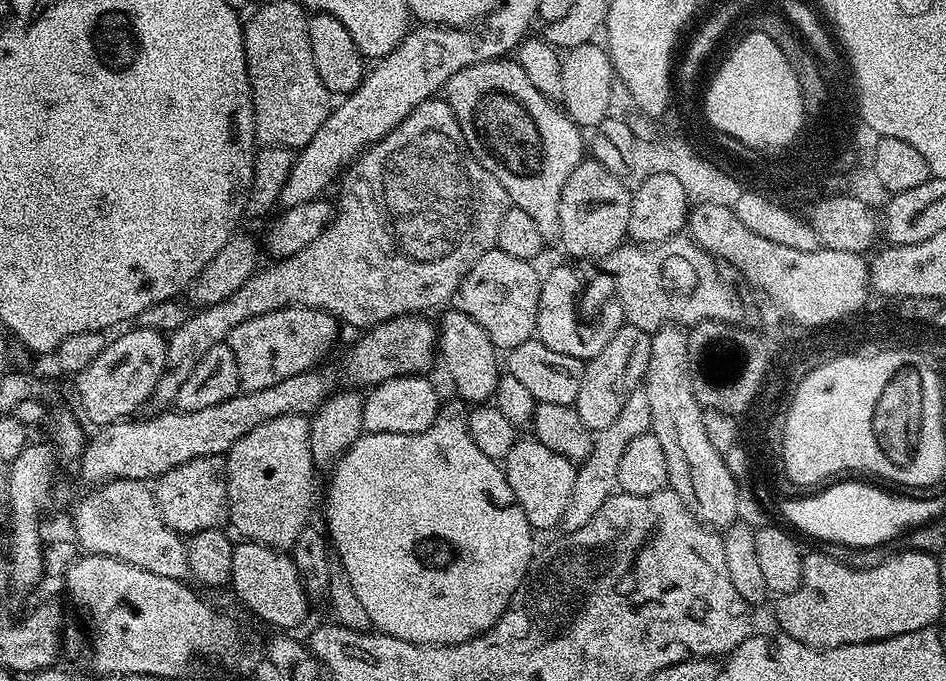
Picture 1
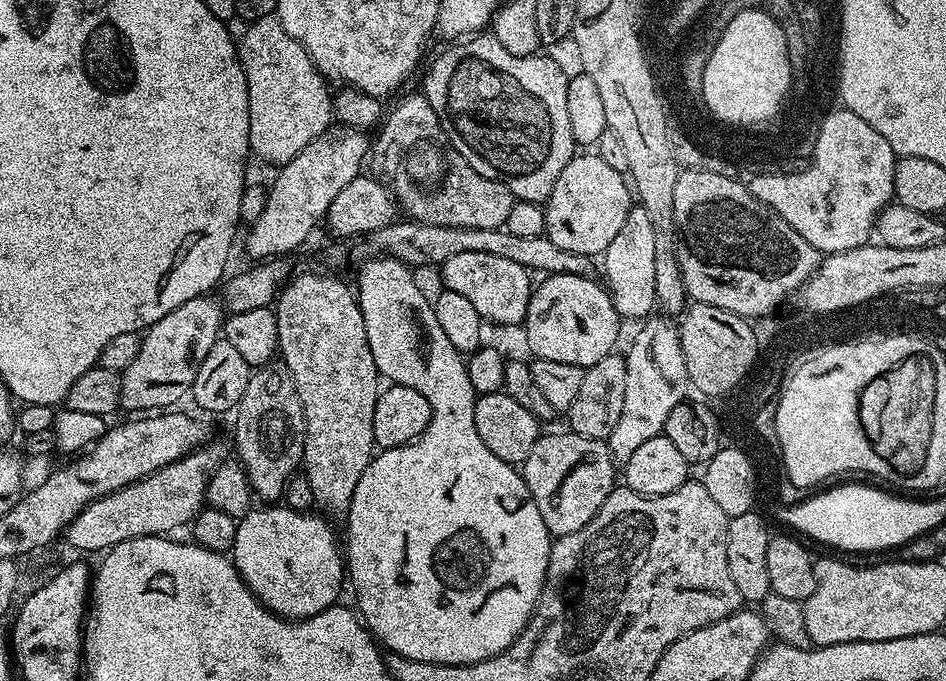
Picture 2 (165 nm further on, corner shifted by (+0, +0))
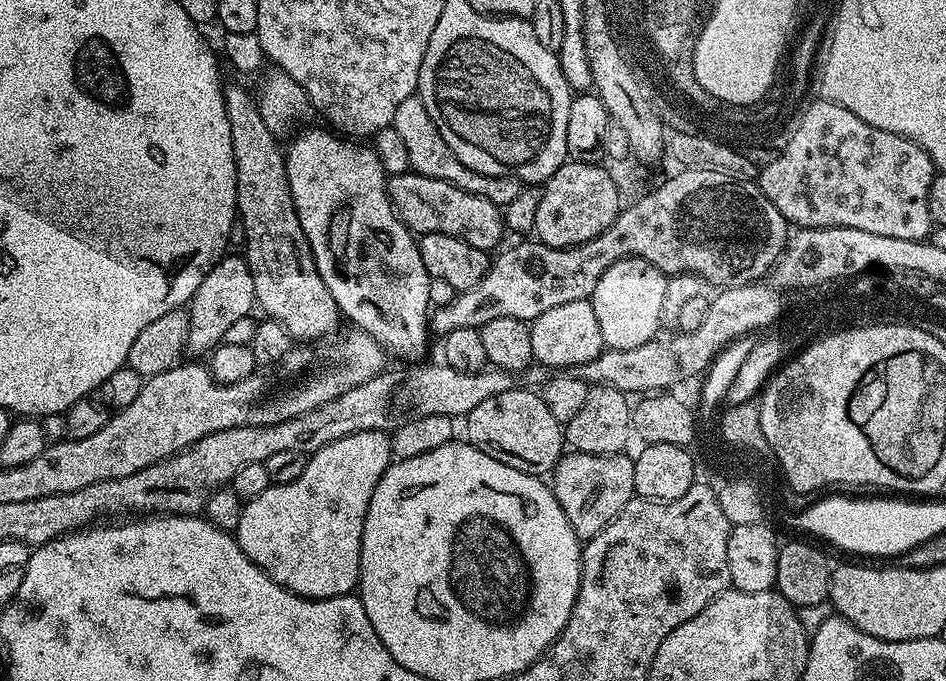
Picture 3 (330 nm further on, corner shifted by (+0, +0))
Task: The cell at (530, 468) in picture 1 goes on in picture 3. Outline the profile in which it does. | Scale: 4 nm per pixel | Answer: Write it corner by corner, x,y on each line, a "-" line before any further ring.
569,451
561,456
555,468
550,473
550,487
558,498
558,506
562,506
562,514
570,522
570,526
576,531
581,541
587,542
594,534
598,534
620,511
633,499
636,487
634,486
635,459
628,454
614,456
599,456
598,454
586,454
585,452

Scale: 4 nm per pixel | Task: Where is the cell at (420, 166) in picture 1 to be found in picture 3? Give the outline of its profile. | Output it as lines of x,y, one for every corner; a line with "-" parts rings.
419,95
406,98
406,102
402,102
402,106
398,106
398,110
394,110
392,127
398,130
398,138
402,138
402,146
406,146
408,167
411,171
430,178
438,178
442,182
450,182
462,190
478,194
501,206
514,202
515,196
519,194
522,185
513,176
478,174
474,170
470,170
470,166
458,162
454,150
450,150
450,146
446,146
446,138
442,138
442,134
438,134
438,126
434,126
430,114
426,114
426,106
422,106

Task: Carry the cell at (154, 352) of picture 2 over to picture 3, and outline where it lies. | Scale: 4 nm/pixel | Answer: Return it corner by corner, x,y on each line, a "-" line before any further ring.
240,254
225,255
210,269
206,278
193,294
188,309
188,343
187,351
204,352
216,347
223,341
227,328
238,318
249,315
257,307
254,294
254,274
247,259

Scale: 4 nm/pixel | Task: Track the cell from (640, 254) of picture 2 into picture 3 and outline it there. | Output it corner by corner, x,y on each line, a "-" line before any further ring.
630,256
627,260
614,262
598,278
594,286
594,294
591,296
594,318
598,318
598,330
602,330
605,348
614,350
634,350
634,346
642,346
650,342
659,332
662,325
662,298
666,298
666,282
668,276
657,270
650,262
639,260
636,256

